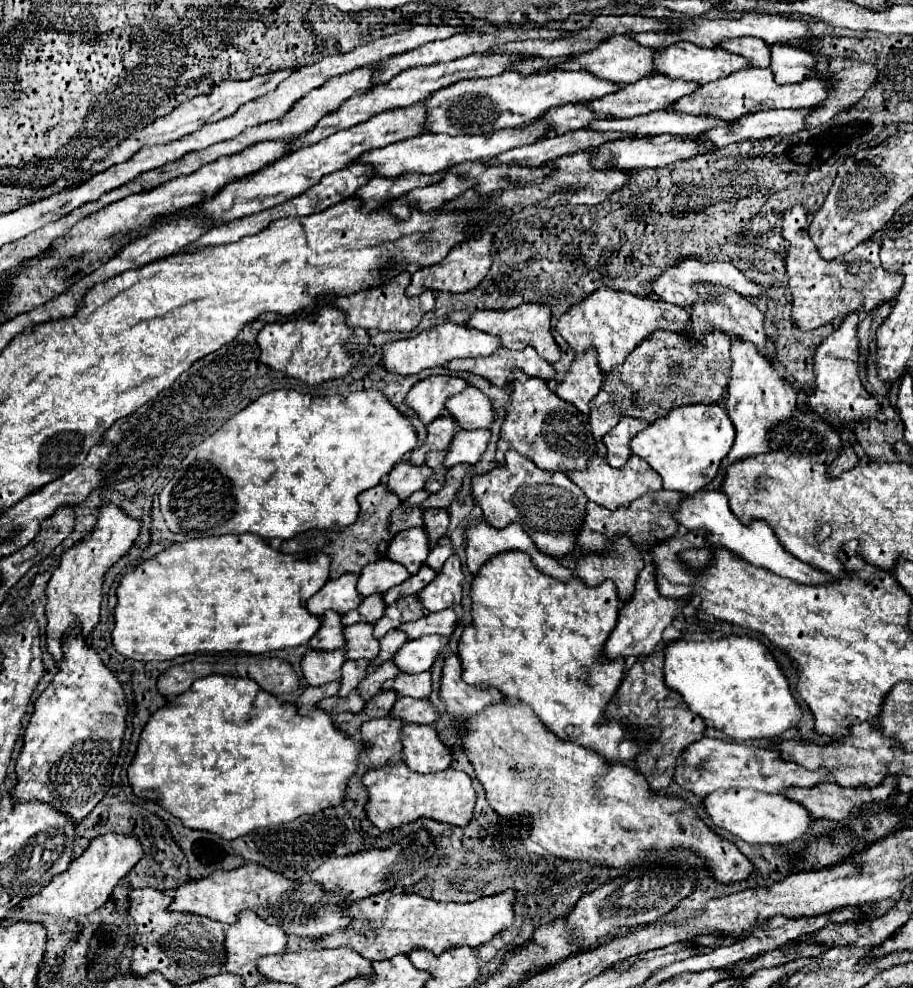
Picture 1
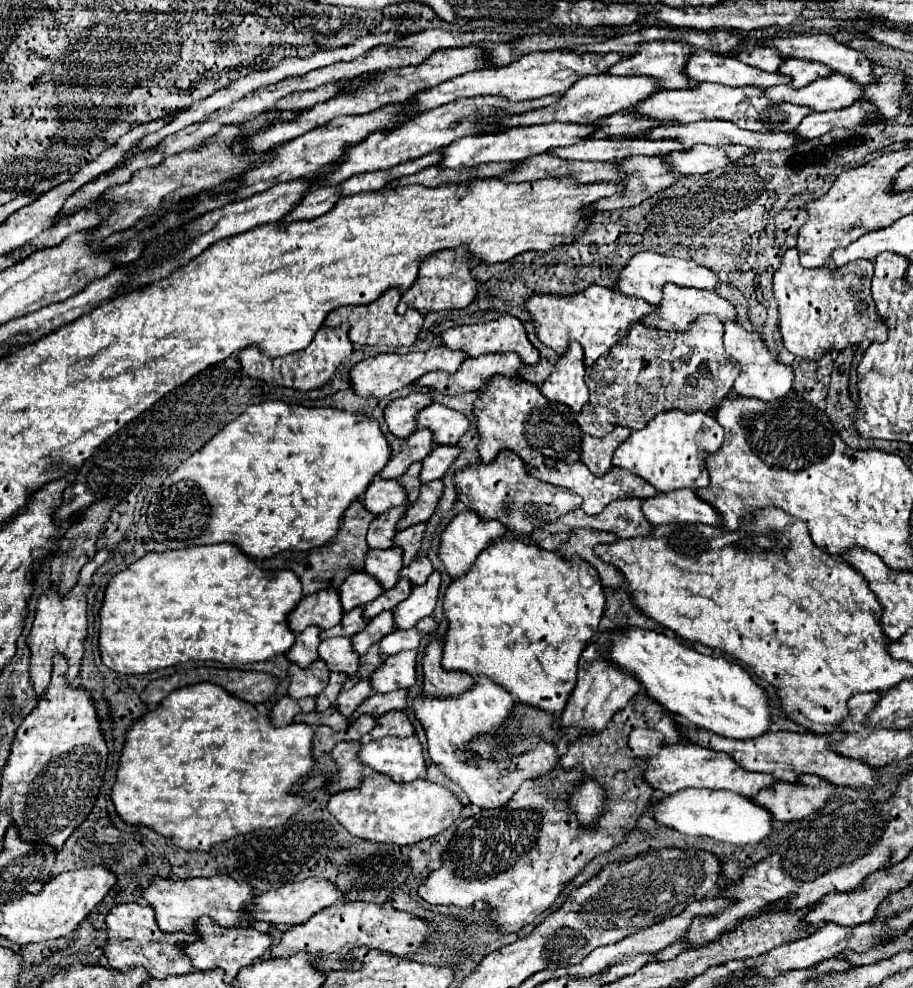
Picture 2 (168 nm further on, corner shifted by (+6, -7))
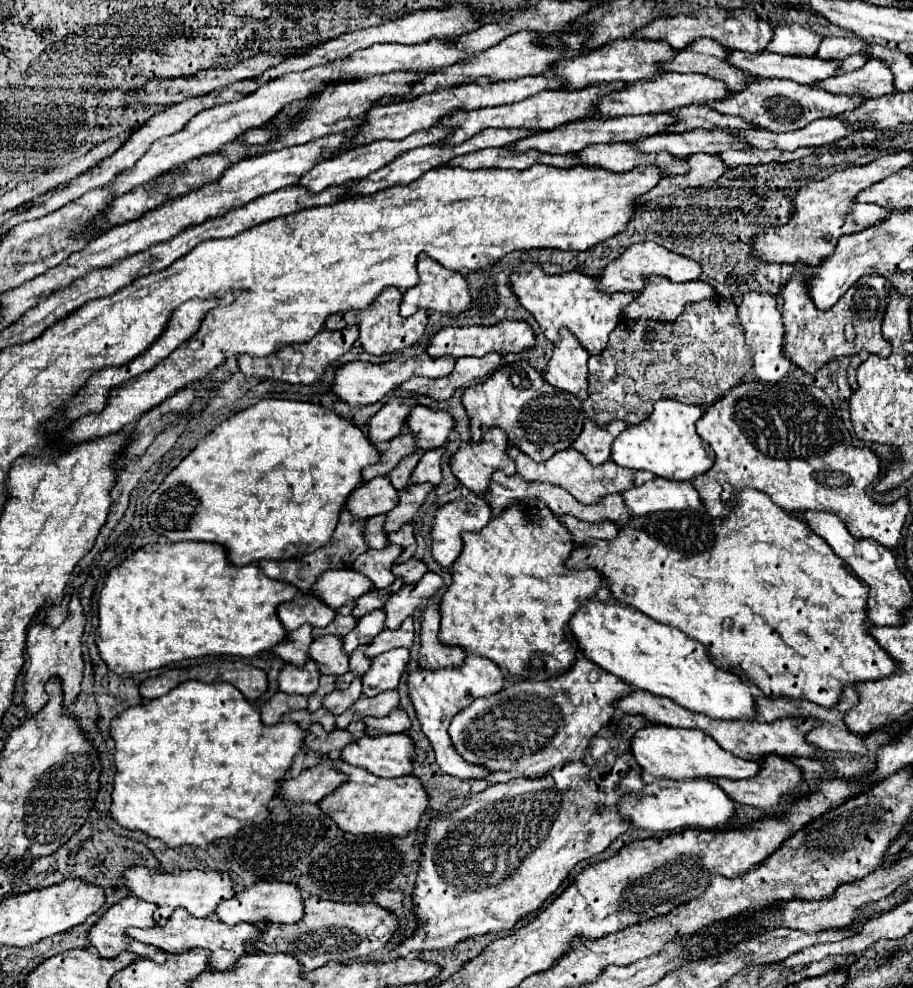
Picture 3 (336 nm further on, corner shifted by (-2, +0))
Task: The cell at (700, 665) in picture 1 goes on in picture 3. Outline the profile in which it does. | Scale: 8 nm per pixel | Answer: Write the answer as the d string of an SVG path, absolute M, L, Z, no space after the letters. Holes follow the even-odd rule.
M588 599L572 617L570 629L588 659L636 689L668 697L694 713L708 715L710 719L754 721L758 717L754 695L744 685L742 677L716 667L698 641L686 637L672 625L662 625L622 603Z

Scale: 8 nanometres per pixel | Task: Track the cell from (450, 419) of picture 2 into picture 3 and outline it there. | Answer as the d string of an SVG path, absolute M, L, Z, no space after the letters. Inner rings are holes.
M416 405L408 415L408 429L418 435L418 447L424 451L442 447L454 425L454 417L444 409Z

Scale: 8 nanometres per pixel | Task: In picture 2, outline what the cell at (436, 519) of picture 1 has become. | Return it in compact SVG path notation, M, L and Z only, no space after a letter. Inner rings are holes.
M416 524L416 526L410 526L406 530L396 532L394 546L404 550L404 566L408 566L412 562L412 558L418 554L424 530L426 530L426 524Z

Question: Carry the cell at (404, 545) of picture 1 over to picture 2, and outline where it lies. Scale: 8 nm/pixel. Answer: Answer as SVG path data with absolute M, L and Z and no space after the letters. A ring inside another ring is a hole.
M368 550L364 558L364 572L378 578L384 590L390 590L398 582L398 572L402 568L402 550Z

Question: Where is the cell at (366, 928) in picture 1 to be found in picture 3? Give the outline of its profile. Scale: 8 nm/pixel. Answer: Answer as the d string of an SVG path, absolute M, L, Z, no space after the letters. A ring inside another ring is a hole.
M310 897L306 899L306 915L302 921L286 925L286 923L270 923L268 929L262 933L262 937L256 941L256 947L262 949L264 953L290 953L296 955L298 961L302 963L304 971L312 971L322 967L328 961L338 961L338 963L346 963L352 957L354 959L362 959L368 957L374 951L380 951L396 933L398 929L398 917L376 905L376 903L336 903L336 901L326 901L320 897Z

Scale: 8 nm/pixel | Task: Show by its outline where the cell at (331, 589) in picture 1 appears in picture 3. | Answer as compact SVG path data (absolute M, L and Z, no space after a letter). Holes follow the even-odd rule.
M298 593L292 601L282 603L278 607L278 617L282 619L286 631L296 631L304 623L310 623L314 627L326 627L328 623L334 621L336 609L328 607L316 595Z

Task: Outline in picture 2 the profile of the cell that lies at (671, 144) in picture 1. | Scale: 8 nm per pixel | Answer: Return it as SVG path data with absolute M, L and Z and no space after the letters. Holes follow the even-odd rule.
M694 146L694 150L688 152L672 152L666 156L672 170L678 174L690 176L690 174L708 174L716 168L722 168L730 162L740 160L742 156L748 156L752 150L748 146Z

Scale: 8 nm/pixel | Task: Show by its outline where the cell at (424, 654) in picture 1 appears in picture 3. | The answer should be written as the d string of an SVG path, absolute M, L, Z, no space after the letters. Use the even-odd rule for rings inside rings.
M404 647L374 657L370 671L362 677L362 693L366 697L374 697L382 691L396 689L400 677L408 667L408 661L410 661L410 649Z

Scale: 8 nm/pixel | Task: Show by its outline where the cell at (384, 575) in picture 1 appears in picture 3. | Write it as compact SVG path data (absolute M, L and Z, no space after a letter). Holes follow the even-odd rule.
M338 569L338 571L326 571L326 575L318 577L318 583L314 583L314 595L322 595L330 607L340 609L346 601L356 601L364 593L372 591L374 585L368 577L354 569Z

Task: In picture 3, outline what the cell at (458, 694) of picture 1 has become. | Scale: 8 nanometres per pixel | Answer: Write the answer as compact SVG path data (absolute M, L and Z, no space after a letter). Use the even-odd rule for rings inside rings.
M428 605L422 613L422 649L418 655L418 663L422 669L438 671L438 669L454 669L460 667L466 659L466 653L456 647L448 647L438 639L440 631L440 611L438 605Z

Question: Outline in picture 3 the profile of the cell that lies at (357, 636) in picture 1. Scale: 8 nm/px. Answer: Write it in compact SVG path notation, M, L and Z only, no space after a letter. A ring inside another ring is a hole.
M324 635L310 645L310 657L318 661L318 667L326 675L342 675L350 671L348 653L342 647L342 639L336 635Z

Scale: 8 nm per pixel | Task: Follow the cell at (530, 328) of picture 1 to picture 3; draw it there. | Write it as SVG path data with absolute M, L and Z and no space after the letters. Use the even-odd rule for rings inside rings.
M502 321L498 325L472 325L472 327L444 327L440 329L434 339L430 341L426 353L434 357L444 357L452 355L454 359L458 357L482 357L490 351L502 351L502 353L522 353L526 349L534 347L534 333L526 321Z

